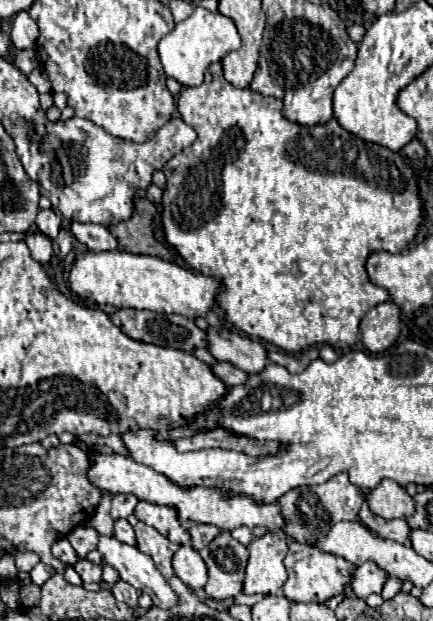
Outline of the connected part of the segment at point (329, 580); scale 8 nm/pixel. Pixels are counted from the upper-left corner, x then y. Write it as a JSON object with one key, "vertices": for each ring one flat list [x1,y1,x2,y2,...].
{"vertices":[[292,539,288,541,288,547,290,549,284,559,284,565,288,569,288,581,284,583,282,591,290,601,324,603,334,595,342,593,342,589,348,585,354,565,348,565,344,557,332,557,332,553,320,553,320,549,312,549,312,545,300,545]]}

